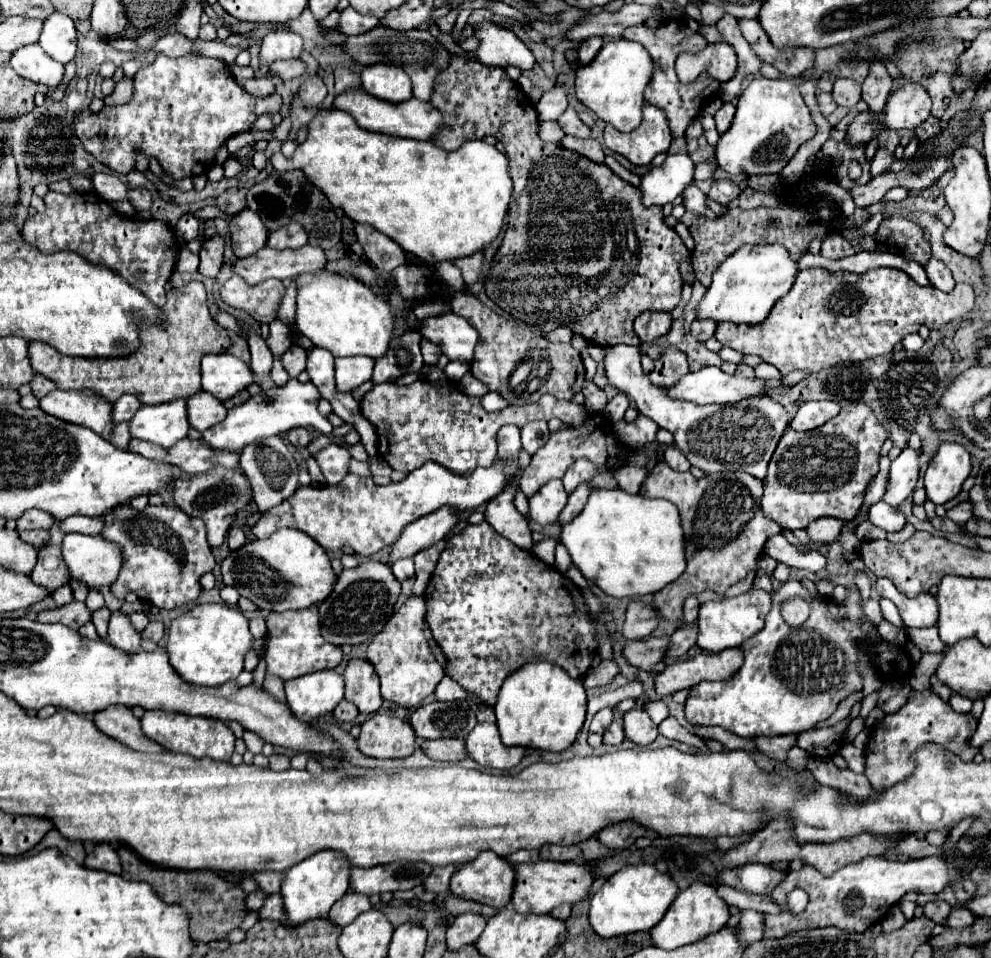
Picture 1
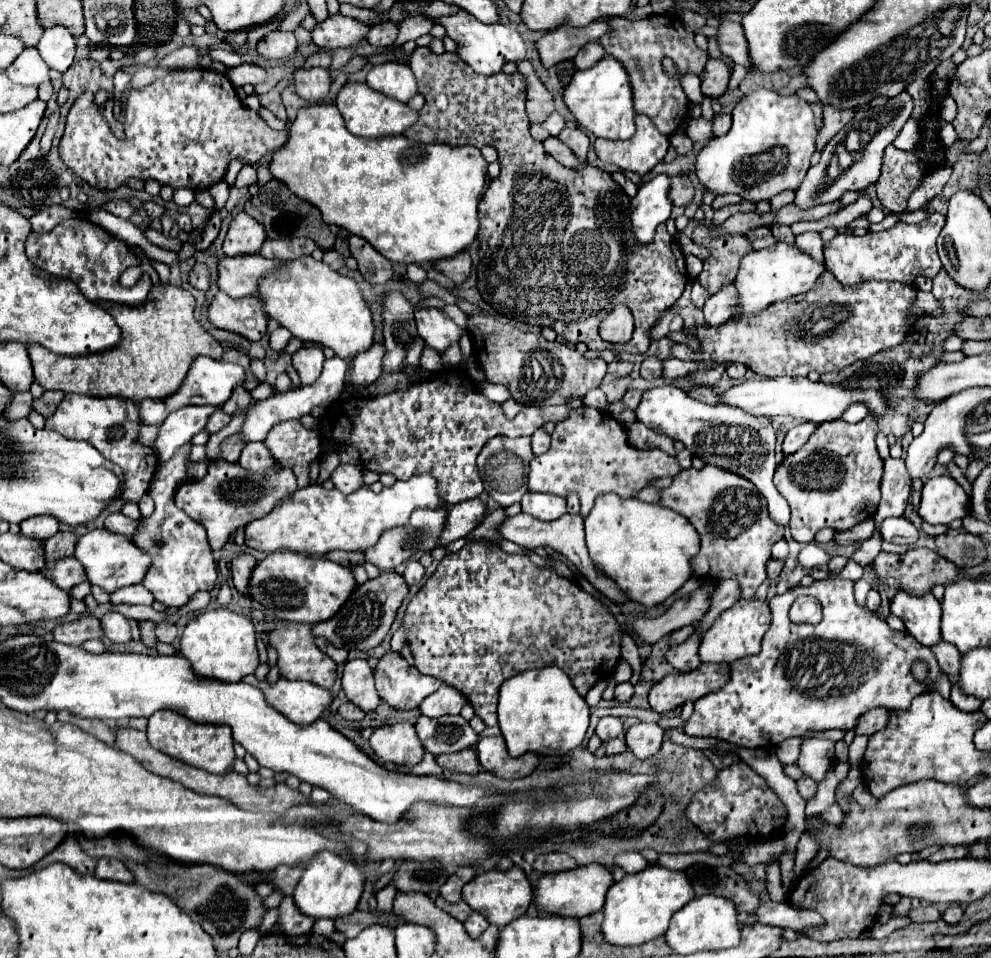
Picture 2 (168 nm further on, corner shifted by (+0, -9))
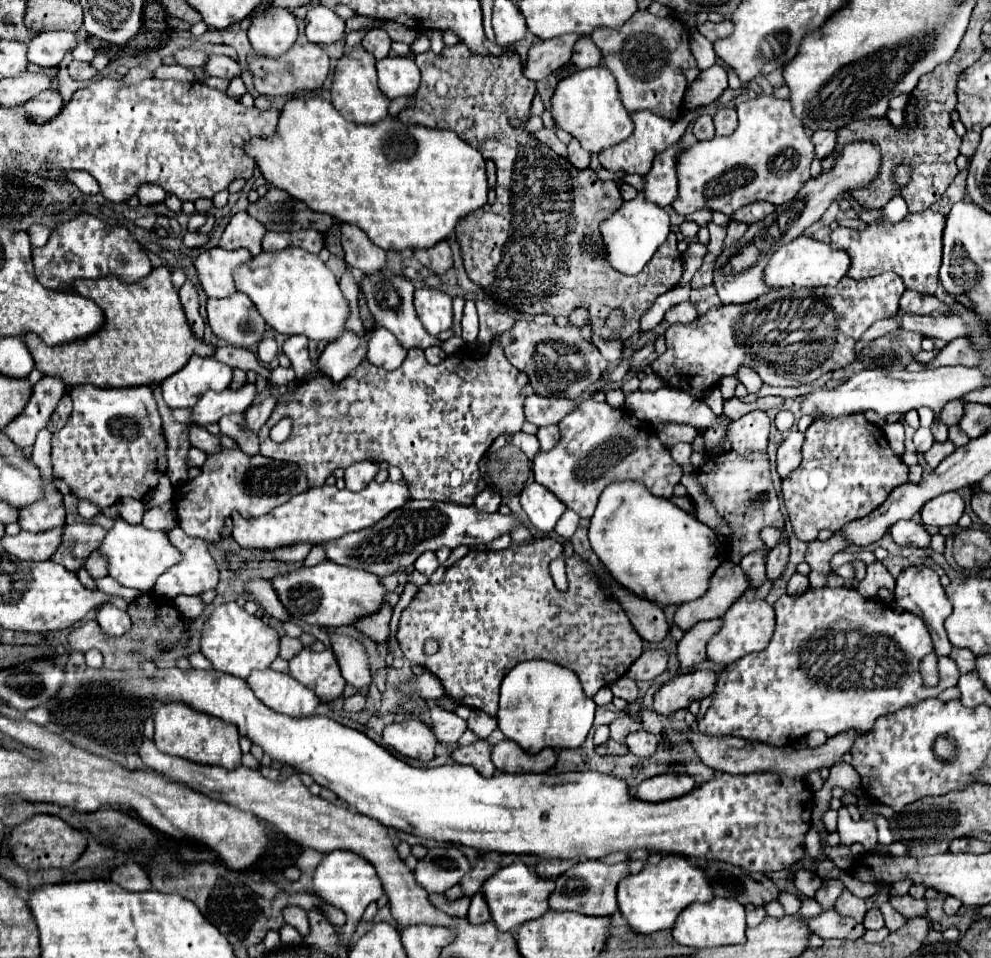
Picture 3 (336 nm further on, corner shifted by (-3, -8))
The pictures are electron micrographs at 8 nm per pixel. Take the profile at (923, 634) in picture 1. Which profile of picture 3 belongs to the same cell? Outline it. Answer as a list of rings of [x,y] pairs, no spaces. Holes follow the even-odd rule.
[[[953,647],[953,651],[949,653],[949,657],[957,663],[957,667],[959,667],[959,671],[961,671],[961,673],[975,671],[975,655],[973,655],[969,649]]]

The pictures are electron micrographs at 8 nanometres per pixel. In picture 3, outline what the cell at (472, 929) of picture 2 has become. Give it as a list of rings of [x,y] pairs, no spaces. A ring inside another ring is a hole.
[[[475,893],[471,897],[471,907],[469,907],[469,915],[467,915],[469,923],[471,925],[481,925],[481,923],[487,923],[491,917],[489,917],[489,907],[483,899],[481,893]]]

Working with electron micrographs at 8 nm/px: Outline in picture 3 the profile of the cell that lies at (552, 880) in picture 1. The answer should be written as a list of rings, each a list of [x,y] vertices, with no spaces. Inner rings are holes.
[[[597,859],[579,861],[575,867],[555,879],[555,891],[549,895],[549,907],[555,911],[577,911],[583,915],[611,915],[617,911],[617,883],[629,875],[627,863],[607,865]]]

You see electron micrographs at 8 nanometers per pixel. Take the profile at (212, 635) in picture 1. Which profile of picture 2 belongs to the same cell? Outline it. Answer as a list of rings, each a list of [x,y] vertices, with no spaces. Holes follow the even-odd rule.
[[[228,608],[208,610],[190,620],[180,640],[180,654],[190,660],[198,676],[216,678],[222,682],[240,682],[246,674],[254,674],[260,664],[252,620]]]

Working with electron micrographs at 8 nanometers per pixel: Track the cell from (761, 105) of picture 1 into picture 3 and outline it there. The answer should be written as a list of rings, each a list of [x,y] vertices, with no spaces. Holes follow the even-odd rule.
[[[759,93],[755,99],[739,103],[737,113],[739,127],[735,133],[699,141],[679,155],[679,197],[673,203],[677,213],[689,215],[697,209],[711,209],[731,215],[735,209],[755,201],[783,205],[811,177],[809,165],[815,157],[815,147],[787,99]]]

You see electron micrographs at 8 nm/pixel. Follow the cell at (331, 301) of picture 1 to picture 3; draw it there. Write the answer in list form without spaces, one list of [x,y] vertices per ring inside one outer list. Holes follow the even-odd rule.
[[[283,249],[261,253],[235,271],[237,289],[255,303],[269,327],[285,335],[305,335],[313,341],[335,343],[349,319],[349,301],[339,289],[331,269],[313,253],[303,249]]]

